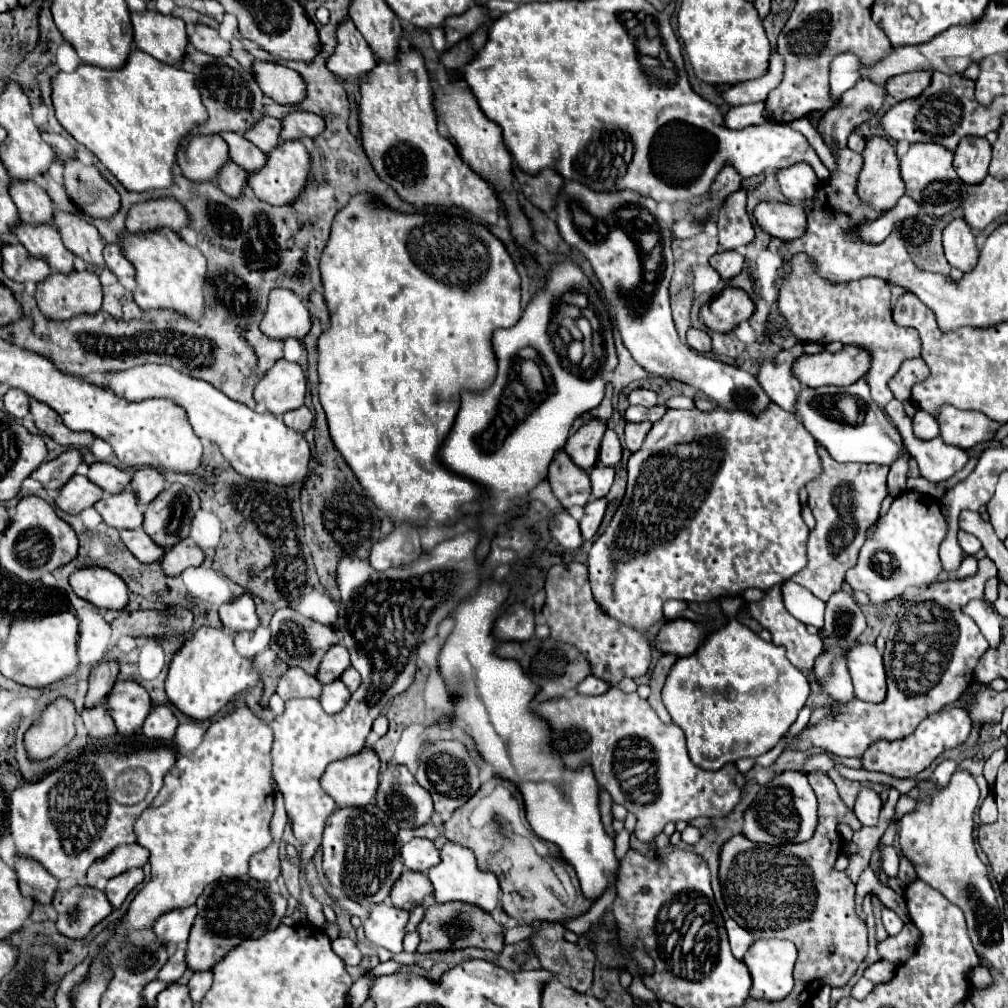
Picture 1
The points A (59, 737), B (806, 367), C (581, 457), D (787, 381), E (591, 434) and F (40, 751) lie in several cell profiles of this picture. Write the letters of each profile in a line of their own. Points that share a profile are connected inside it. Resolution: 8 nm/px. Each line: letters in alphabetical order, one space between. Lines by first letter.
A F
B
C E
D

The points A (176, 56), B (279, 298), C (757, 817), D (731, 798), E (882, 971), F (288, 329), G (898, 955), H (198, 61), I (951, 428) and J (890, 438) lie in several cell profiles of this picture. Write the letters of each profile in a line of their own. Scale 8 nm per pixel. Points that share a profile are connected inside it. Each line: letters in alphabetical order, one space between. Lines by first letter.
A
B F
C
D
E
G
H
I
J

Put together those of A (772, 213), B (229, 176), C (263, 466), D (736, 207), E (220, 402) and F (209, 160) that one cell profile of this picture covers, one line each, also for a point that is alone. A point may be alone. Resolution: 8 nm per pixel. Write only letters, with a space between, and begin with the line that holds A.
A
B
C E
D
F

